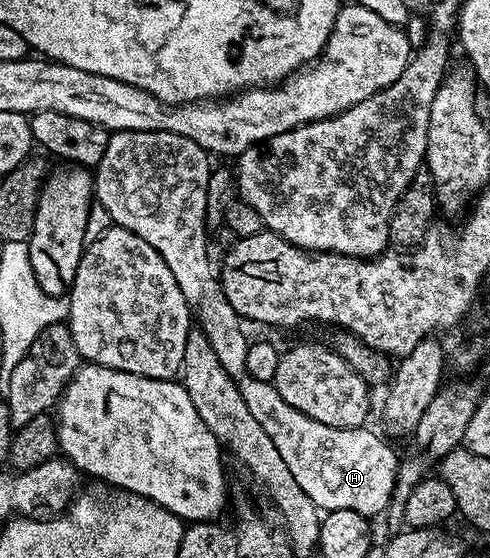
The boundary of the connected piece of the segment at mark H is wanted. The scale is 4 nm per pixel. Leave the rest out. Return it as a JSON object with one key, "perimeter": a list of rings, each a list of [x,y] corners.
{"perimeter":[[[114,132],[108,137],[108,149],[102,154],[102,162],[94,169],[95,199],[109,212],[111,223],[117,228],[125,228],[138,238],[150,242],[158,254],[162,254],[162,262],[170,266],[170,274],[174,274],[174,282],[178,282],[178,290],[188,300],[188,306],[197,316],[198,326],[210,340],[214,353],[218,354],[226,374],[236,383],[241,392],[242,401],[254,414],[254,419],[273,439],[279,454],[282,454],[287,469],[294,474],[294,479],[302,486],[310,501],[314,502],[325,513],[334,510],[354,510],[369,518],[379,517],[387,508],[392,491],[396,485],[396,469],[398,452],[391,448],[380,436],[375,436],[368,426],[362,428],[335,428],[322,422],[314,422],[306,414],[294,410],[282,394],[278,394],[276,385],[254,378],[248,372],[248,346],[250,337],[244,333],[245,325],[242,317],[236,313],[234,306],[226,298],[218,279],[217,269],[212,268],[212,260],[208,257],[210,250],[210,229],[206,222],[206,190],[208,179],[212,176],[209,153],[205,152],[198,142],[190,138],[182,138],[182,134],[169,132]]]}

